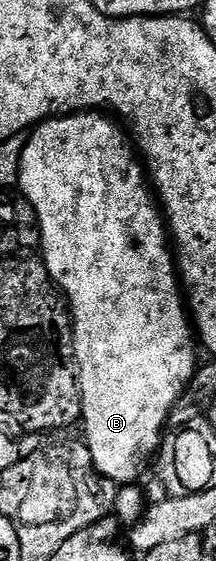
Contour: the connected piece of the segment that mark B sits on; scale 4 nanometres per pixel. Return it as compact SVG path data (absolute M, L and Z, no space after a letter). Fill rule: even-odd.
M94 110L75 112L72 116L55 116L52 120L42 121L29 133L22 151L17 187L36 210L38 229L42 231L41 259L45 260L50 277L54 279L70 305L70 315L74 326L74 359L78 369L78 387L82 389L80 424L81 427L86 427L84 443L90 449L94 468L100 475L107 476L119 486L130 486L137 481L134 479L145 470L146 463L149 460L151 463L161 449L164 439L162 427L170 424L171 412L179 407L188 385L195 379L194 371L198 368L200 348L196 343L196 332L192 327L191 317L188 315L188 304L184 299L184 289L180 283L176 257L172 251L171 241L168 239L168 225L164 219L164 213L156 203L155 193L148 183L148 173L143 161L136 155L136 148L131 137L124 131L121 123L118 125L113 122L118 123L109 115L99 114Z

